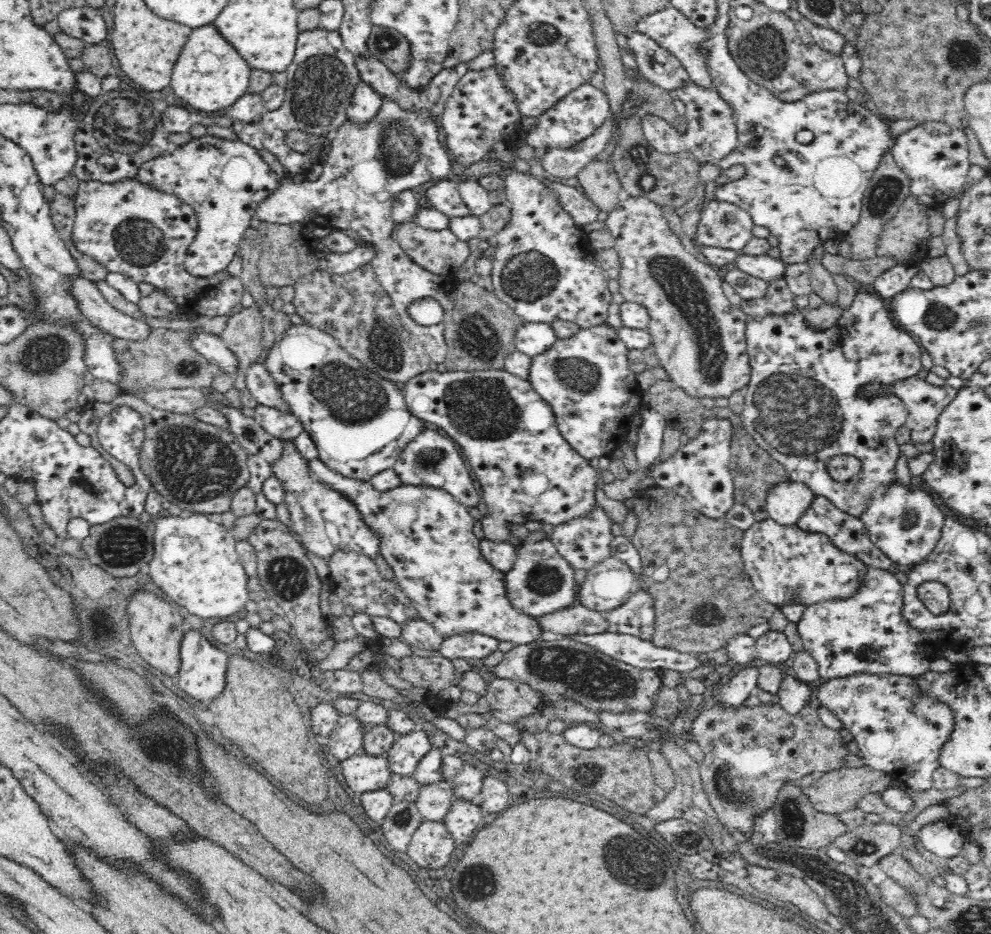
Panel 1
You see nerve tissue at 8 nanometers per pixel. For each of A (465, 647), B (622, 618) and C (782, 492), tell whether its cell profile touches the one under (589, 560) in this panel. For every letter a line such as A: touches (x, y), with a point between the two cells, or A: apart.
A: apart
B: apart
C: apart

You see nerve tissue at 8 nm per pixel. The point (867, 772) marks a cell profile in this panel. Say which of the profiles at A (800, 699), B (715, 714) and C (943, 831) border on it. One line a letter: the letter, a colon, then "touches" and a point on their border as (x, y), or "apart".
A: apart
B: touches (830, 771)
C: apart

